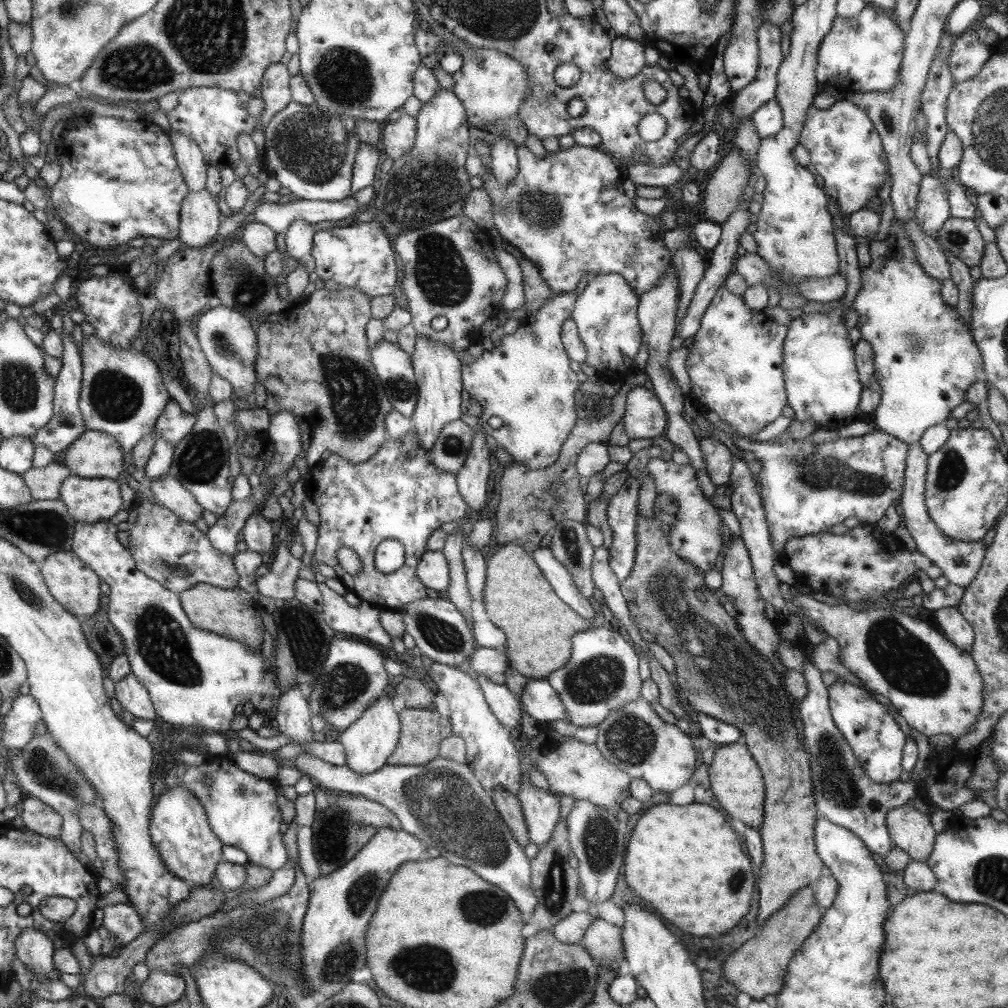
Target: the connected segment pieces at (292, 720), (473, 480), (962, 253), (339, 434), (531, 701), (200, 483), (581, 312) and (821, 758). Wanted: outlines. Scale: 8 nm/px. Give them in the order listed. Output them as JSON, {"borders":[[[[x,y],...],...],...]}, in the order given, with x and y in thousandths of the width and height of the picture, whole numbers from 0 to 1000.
{"borders":[[[[288,683],[278,690],[273,702],[276,706],[272,714],[276,718],[277,726],[288,732],[288,736],[302,738],[321,731],[309,724],[309,713],[312,709],[302,683]]],[[[472,428],[472,435],[468,438],[467,450],[460,459],[458,466],[453,468],[455,487],[459,495],[463,497],[464,511],[468,506],[476,506],[482,498],[482,480],[488,468],[486,460],[486,446],[480,440],[482,432],[477,428]]],[[[943,215],[932,228],[929,238],[961,265],[971,264],[978,250],[978,240],[966,217]]],[[[353,285],[327,289],[313,287],[300,304],[287,306],[277,320],[259,319],[257,355],[254,365],[257,377],[264,386],[263,404],[266,411],[286,408],[292,413],[301,414],[309,425],[309,441],[305,447],[304,458],[308,463],[318,457],[321,446],[335,450],[347,460],[363,459],[372,454],[373,447],[384,438],[384,415],[391,400],[380,385],[378,374],[369,358],[369,347],[365,339],[363,324],[369,313],[368,297]]],[[[525,674],[518,684],[515,697],[520,707],[545,718],[549,714],[561,714],[562,700],[543,674]]],[[[202,403],[194,409],[194,419],[190,428],[175,441],[173,460],[167,471],[175,474],[192,494],[215,513],[219,513],[230,499],[230,482],[232,473],[228,470],[227,450],[231,439],[226,439],[221,422],[217,419],[210,403]]],[[[615,272],[589,273],[575,292],[567,317],[572,321],[573,331],[583,349],[581,360],[591,365],[595,375],[618,380],[635,365],[631,353],[635,353],[638,327],[631,315],[631,306],[634,306],[633,291]]],[[[804,652],[798,653],[798,674],[802,688],[794,694],[794,710],[798,716],[796,732],[800,745],[806,752],[806,771],[809,778],[809,792],[813,796],[814,810],[827,817],[844,822],[856,832],[865,845],[880,849],[885,843],[880,808],[885,802],[898,799],[903,792],[910,793],[910,779],[907,775],[889,773],[882,777],[871,777],[861,770],[860,763],[853,758],[844,738],[828,718],[823,699],[823,683],[815,678],[813,664]]]]}

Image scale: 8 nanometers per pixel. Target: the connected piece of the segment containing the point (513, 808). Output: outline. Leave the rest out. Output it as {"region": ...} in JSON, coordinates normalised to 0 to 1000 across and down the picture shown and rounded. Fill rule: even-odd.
{"region":[[[490,780],[486,789],[494,800],[499,813],[510,826],[512,833],[521,840],[527,835],[526,821],[523,819],[515,791],[511,787],[504,786],[500,780]]]}

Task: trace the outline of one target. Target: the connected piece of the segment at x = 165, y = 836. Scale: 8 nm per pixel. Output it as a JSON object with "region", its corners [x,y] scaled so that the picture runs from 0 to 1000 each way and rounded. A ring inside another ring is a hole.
{"region":[[[178,780],[161,785],[159,793],[155,795],[154,808],[151,809],[150,829],[162,857],[171,867],[192,880],[209,879],[216,857],[221,853],[222,837],[209,821],[205,803],[189,783]]]}

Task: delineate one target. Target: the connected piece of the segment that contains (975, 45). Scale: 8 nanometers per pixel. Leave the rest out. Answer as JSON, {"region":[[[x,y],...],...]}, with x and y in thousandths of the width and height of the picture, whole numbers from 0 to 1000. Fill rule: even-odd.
{"region":[[[958,31],[944,44],[940,64],[947,80],[957,80],[970,73],[982,57],[983,46],[970,41],[968,31]]]}

